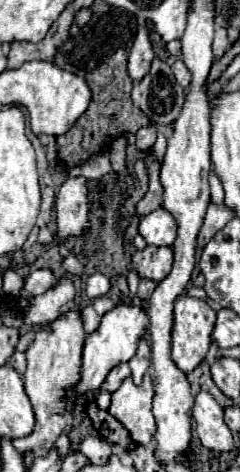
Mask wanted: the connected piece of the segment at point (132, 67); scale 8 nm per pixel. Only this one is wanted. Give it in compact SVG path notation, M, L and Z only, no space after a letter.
M141 28L136 33L134 46L128 56L128 76L134 82L140 82L148 74L152 58L154 58L154 52L152 52L152 46L148 40L148 31L146 28Z

